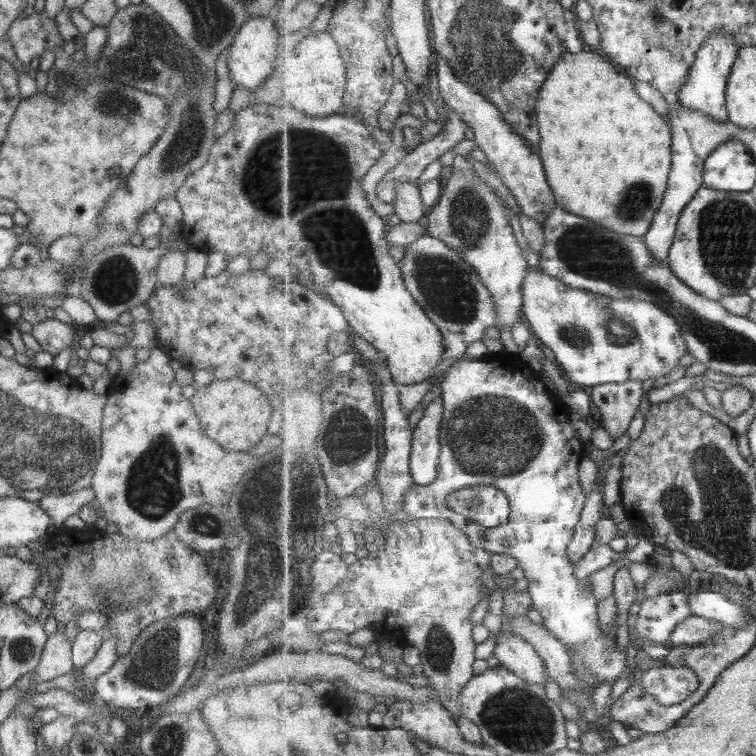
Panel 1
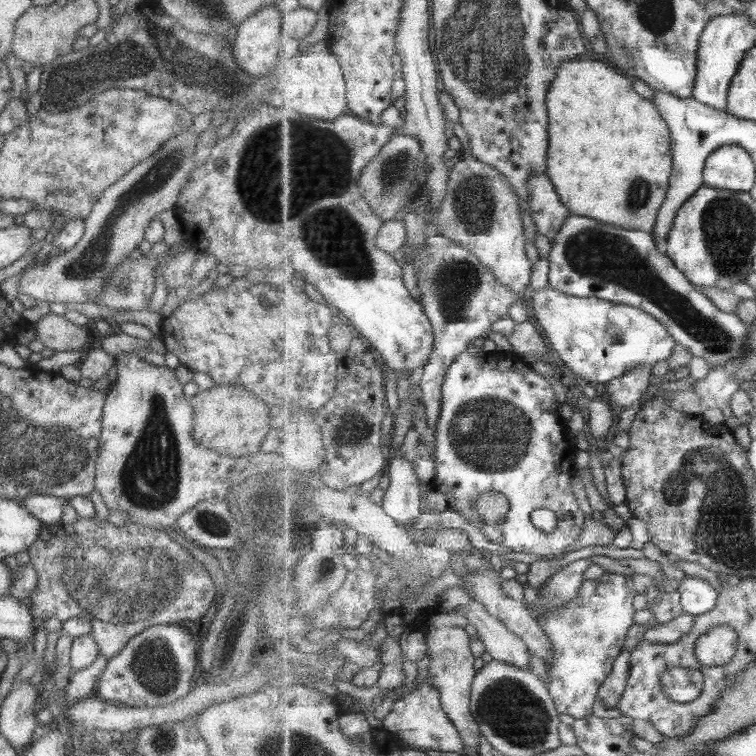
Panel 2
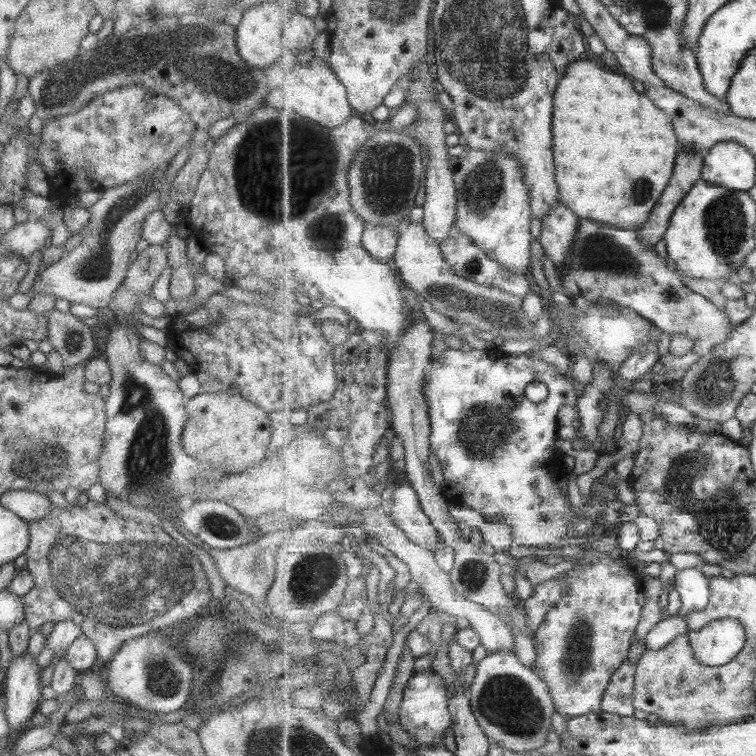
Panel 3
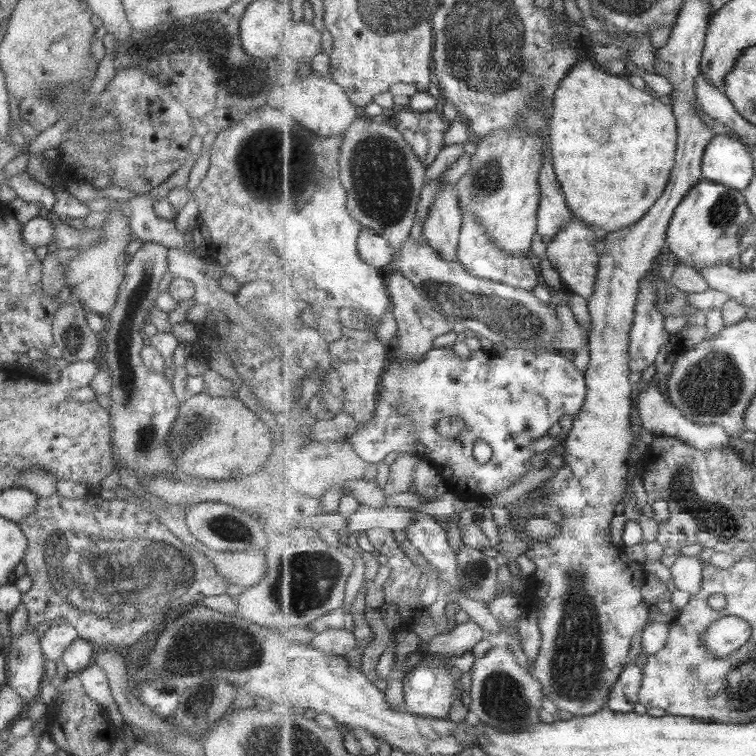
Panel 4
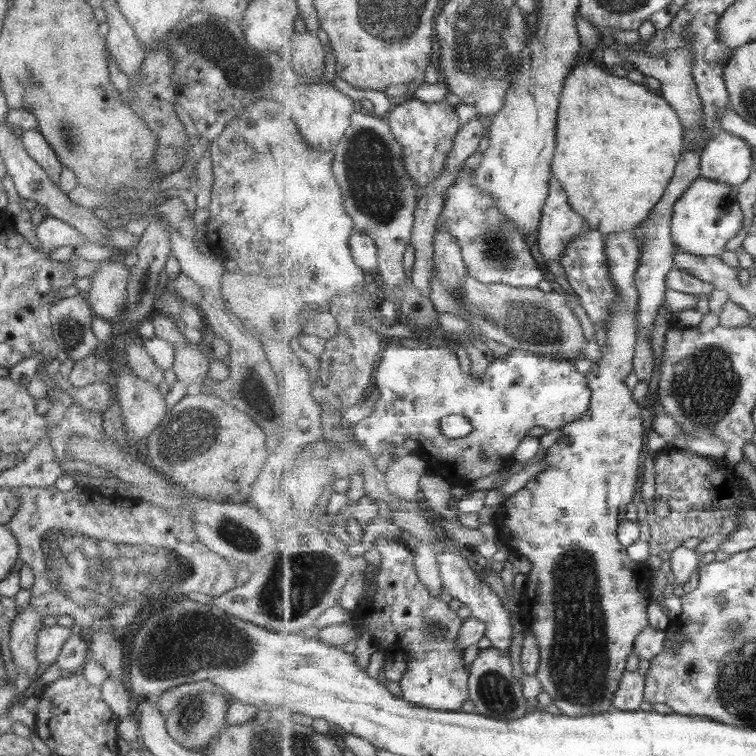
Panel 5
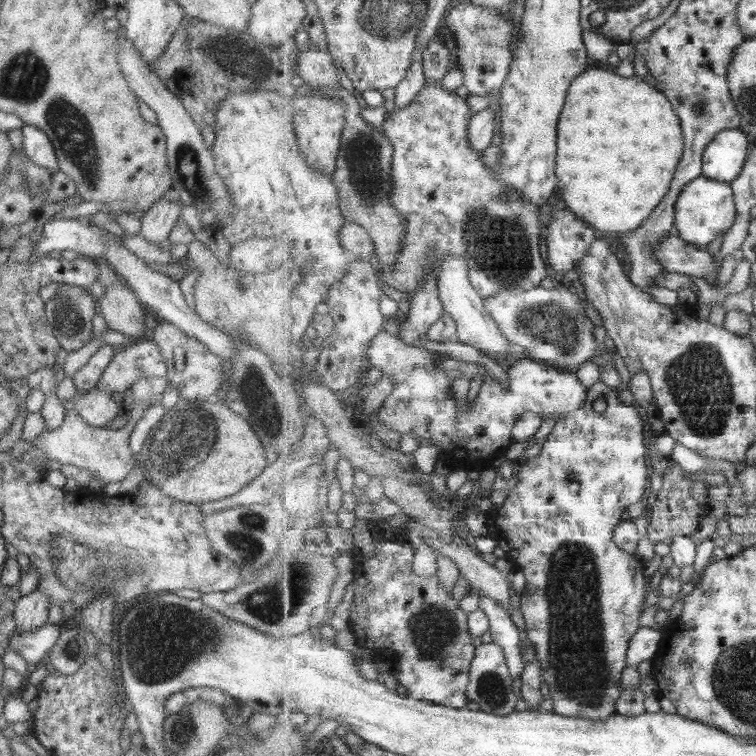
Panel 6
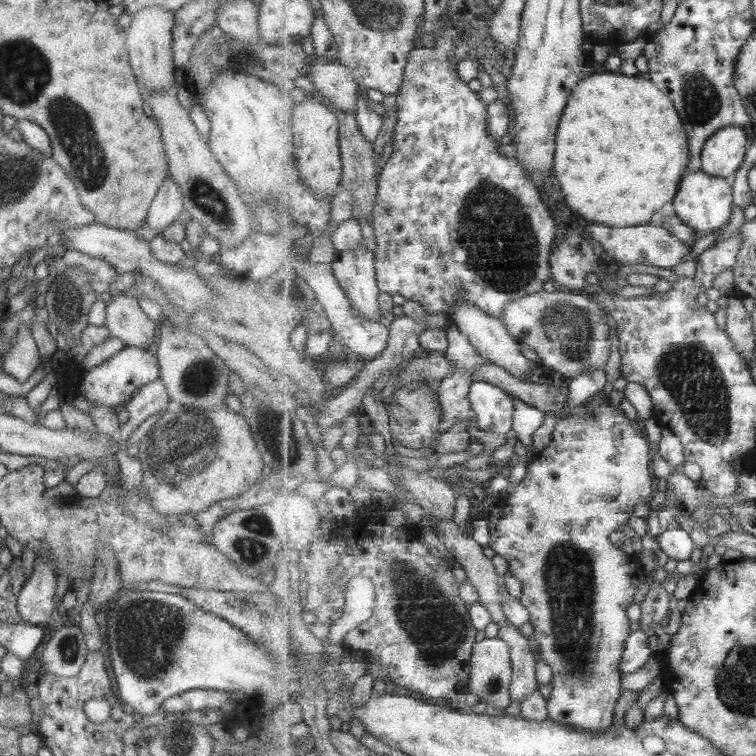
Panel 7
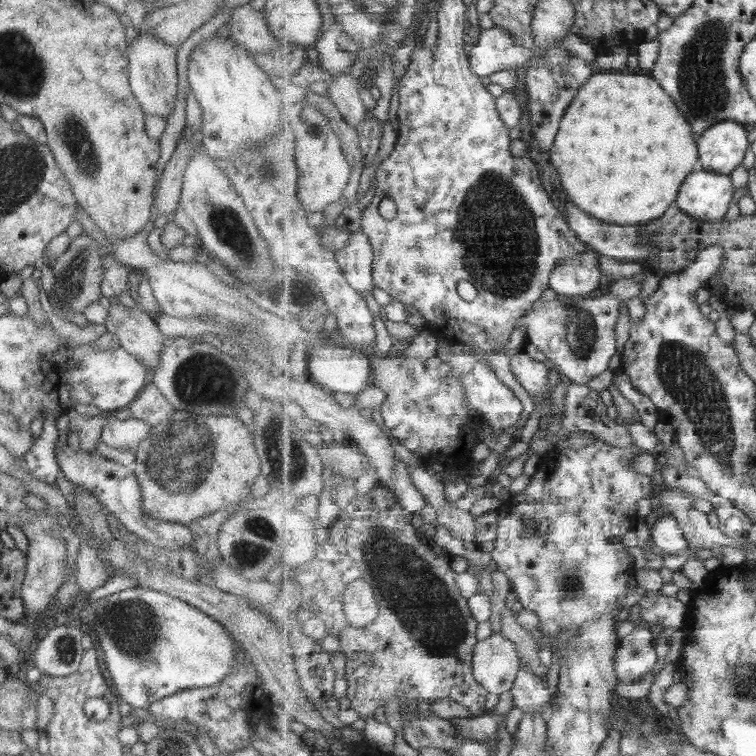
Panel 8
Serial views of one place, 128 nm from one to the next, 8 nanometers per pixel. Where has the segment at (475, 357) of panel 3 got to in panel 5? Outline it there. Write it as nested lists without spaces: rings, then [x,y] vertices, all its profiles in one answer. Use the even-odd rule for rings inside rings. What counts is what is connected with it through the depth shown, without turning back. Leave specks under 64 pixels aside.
[[[388,344],[386,349],[382,354],[383,360],[379,364],[379,368],[375,374],[375,388],[379,390],[381,397],[379,401],[375,403],[375,409],[373,413],[368,416],[367,419],[360,420],[356,425],[352,427],[353,438],[362,446],[361,451],[369,451],[372,454],[371,458],[377,459],[381,456],[389,444],[395,444],[397,447],[404,447],[411,452],[416,453],[420,458],[428,465],[429,471],[436,473],[437,475],[443,476],[449,484],[452,486],[461,486],[466,490],[474,488],[476,486],[481,486],[482,482],[487,478],[489,474],[494,472],[501,472],[507,470],[512,463],[514,463],[515,450],[517,446],[521,444],[521,440],[528,435],[531,428],[536,426],[544,426],[548,430],[555,428],[562,428],[562,426],[568,425],[569,423],[575,422],[583,414],[588,413],[590,403],[592,402],[592,390],[590,388],[589,379],[581,372],[577,372],[577,366],[574,366],[573,361],[565,359],[553,359],[550,357],[545,357],[543,355],[531,353],[527,350],[515,349],[511,350],[505,359],[491,359],[488,360],[488,366],[483,372],[482,376],[475,378],[475,376],[464,375],[461,366],[459,366],[459,360],[457,360],[457,354],[452,348],[445,347],[428,347],[428,348],[405,348],[405,346],[400,346],[400,344]],[[452,414],[461,414],[466,416],[473,425],[473,430],[462,436],[461,438],[454,439],[449,438],[441,428],[442,420],[446,416],[451,416]]]

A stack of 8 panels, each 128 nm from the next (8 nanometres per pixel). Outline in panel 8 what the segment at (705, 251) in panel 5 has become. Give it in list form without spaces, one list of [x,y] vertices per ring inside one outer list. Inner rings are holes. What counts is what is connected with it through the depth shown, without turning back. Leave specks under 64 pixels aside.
[[[699,167],[687,177],[675,203],[691,218],[714,223],[727,214],[735,189],[730,175]]]

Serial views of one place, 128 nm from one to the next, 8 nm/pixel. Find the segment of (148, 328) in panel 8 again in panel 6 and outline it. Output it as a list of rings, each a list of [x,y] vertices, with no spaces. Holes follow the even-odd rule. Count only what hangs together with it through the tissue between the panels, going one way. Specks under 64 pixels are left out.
[[[120,278],[117,284],[105,287],[103,296],[96,302],[107,329],[121,333],[125,338],[148,337],[149,331],[144,324],[146,306],[137,300],[134,292]]]

